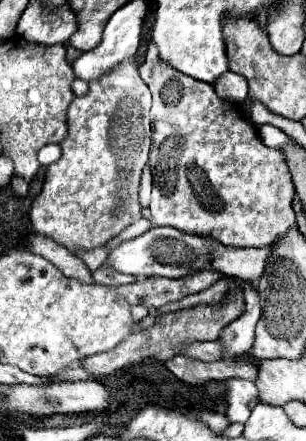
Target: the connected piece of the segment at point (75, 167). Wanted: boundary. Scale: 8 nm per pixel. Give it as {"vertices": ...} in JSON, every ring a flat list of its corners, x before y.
{"vertices":[[135,58,117,64,101,78,89,82,89,92,85,96,73,98,67,114,69,134,61,142,63,156,47,168,43,190,35,198,31,208,31,222,37,234,53,238,57,244,65,246,71,252,93,250,109,242,109,232,121,232,123,228,141,218,141,204,137,200,137,192,141,172,147,164,147,154,151,148,149,110,151,92,139,76,139,66]]}

